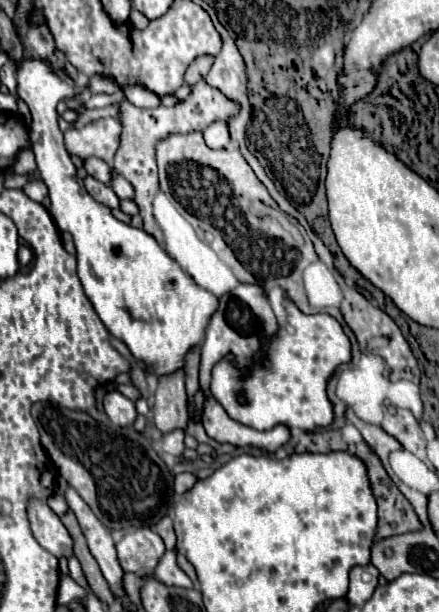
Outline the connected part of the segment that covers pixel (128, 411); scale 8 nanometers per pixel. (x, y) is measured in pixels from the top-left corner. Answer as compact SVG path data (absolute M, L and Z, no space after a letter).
M112 390L106 394L104 412L108 414L110 422L114 422L116 426L132 426L138 416L136 404L130 398L126 398L124 394L120 394L118 390Z

